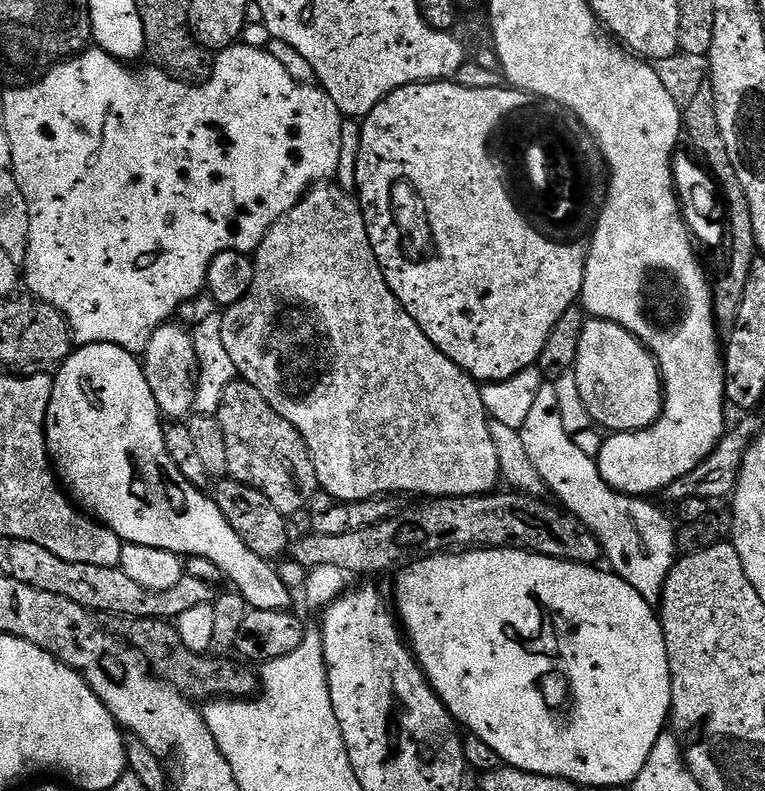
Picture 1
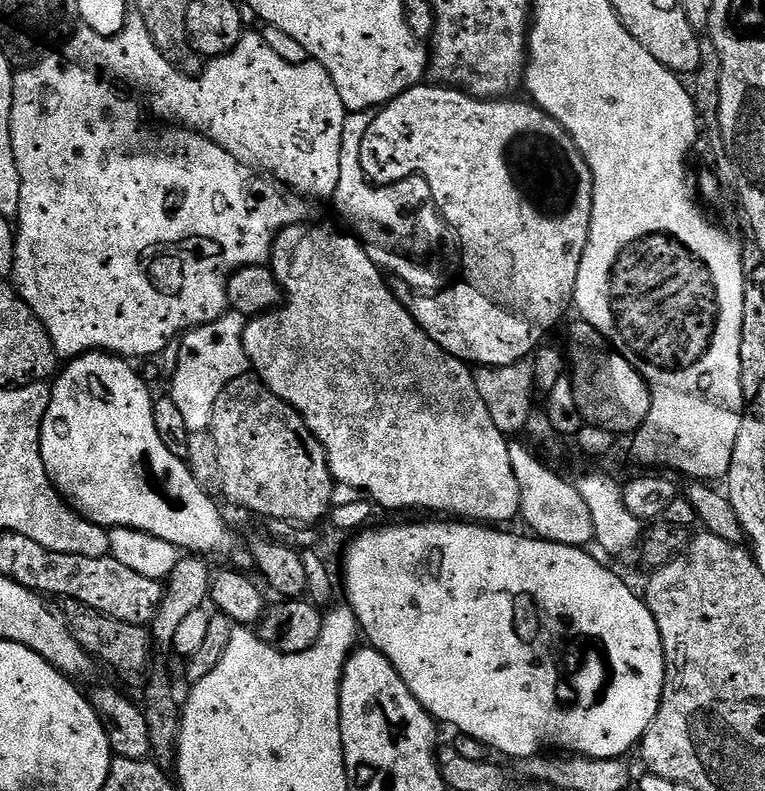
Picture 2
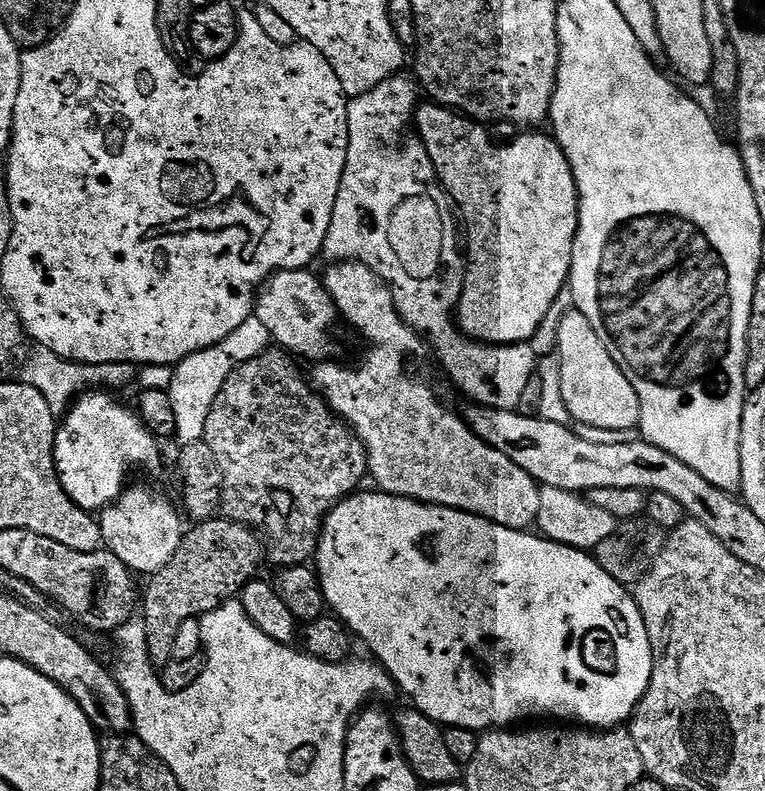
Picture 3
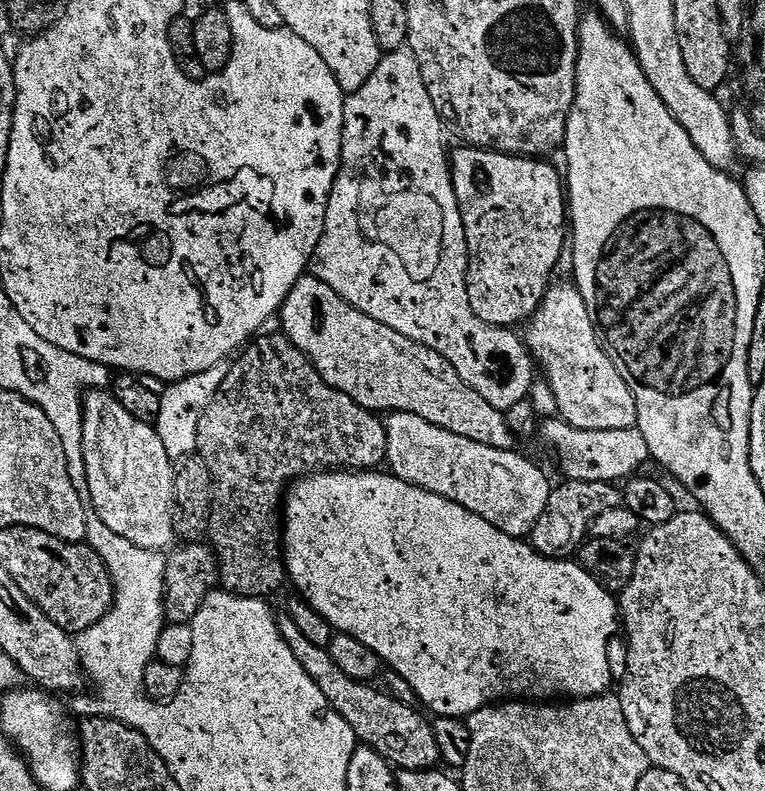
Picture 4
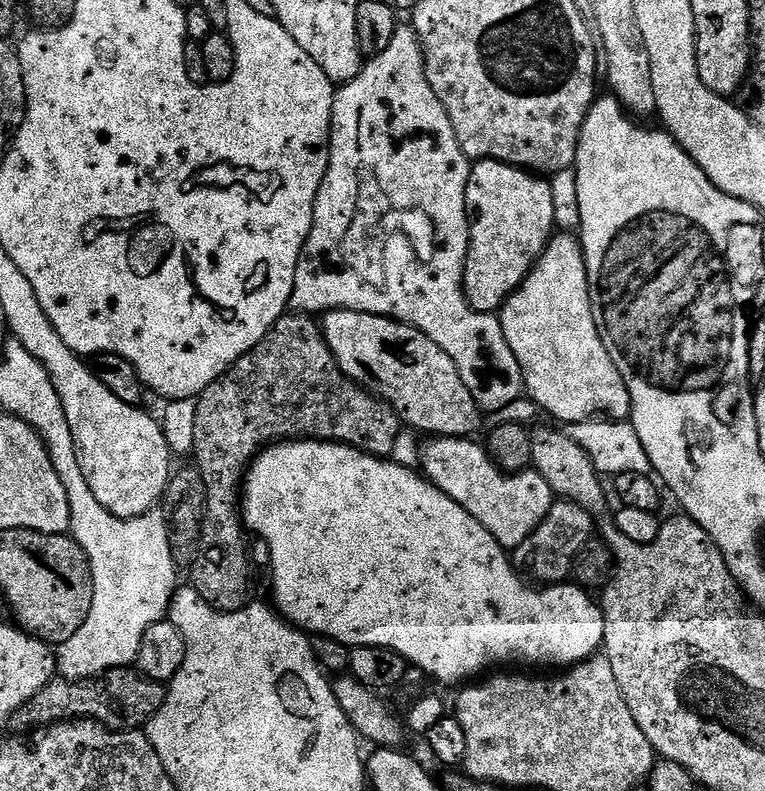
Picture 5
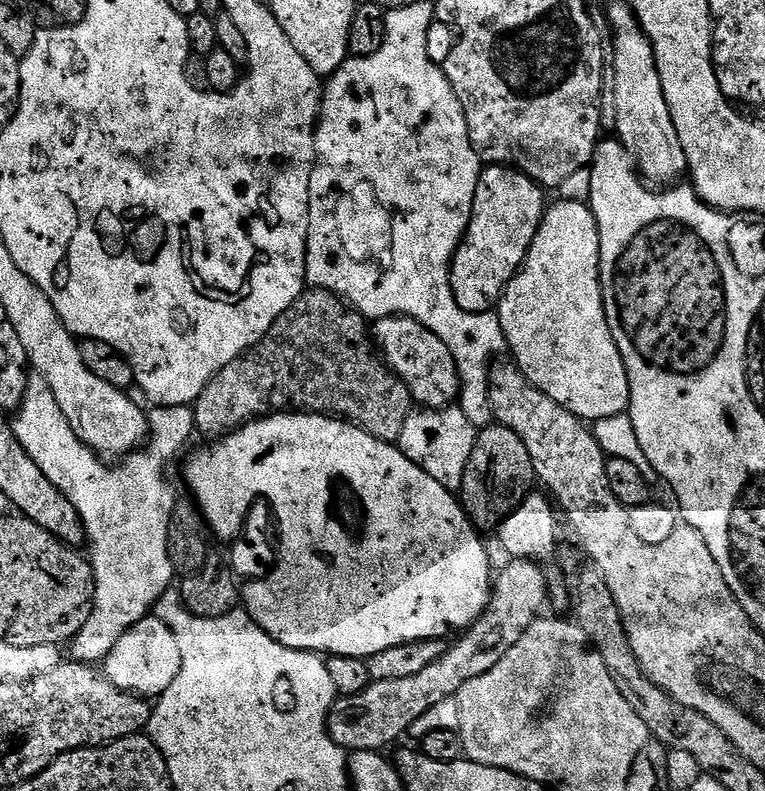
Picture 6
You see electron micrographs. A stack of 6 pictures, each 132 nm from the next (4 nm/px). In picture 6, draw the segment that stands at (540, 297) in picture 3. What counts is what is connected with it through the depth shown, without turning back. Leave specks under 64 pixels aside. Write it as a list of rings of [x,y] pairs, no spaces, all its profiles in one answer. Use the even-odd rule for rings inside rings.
[[[488,166],[481,171],[478,190],[474,194],[474,206],[464,238],[456,247],[452,256],[452,270],[448,274],[448,284],[456,299],[457,306],[463,312],[488,314],[499,305],[506,285],[516,277],[516,272],[524,264],[526,254],[538,234],[538,226],[546,211],[545,189],[534,183],[526,174],[517,168],[507,166]]]

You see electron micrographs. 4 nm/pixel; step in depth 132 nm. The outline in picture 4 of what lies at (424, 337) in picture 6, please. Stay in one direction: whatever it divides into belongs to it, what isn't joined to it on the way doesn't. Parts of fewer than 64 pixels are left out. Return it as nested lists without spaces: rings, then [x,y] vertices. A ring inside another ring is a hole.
[[[306,274],[290,290],[286,302],[279,310],[283,335],[287,336],[298,350],[318,370],[318,374],[331,386],[346,394],[358,406],[367,412],[377,414],[391,414],[405,412],[418,414],[418,418],[426,418],[434,426],[442,430],[450,430],[450,434],[462,434],[462,438],[470,438],[470,442],[482,442],[482,446],[490,446],[498,450],[512,450],[517,447],[518,441],[512,435],[510,426],[506,426],[504,412],[499,408],[490,406],[478,390],[466,386],[462,378],[458,378],[458,370],[442,358],[430,346],[422,346],[406,334],[398,334],[398,330],[390,330],[390,326],[382,326],[382,322],[374,322],[370,314],[362,314],[362,310],[354,310],[350,302],[338,298],[326,282],[317,276]]]

